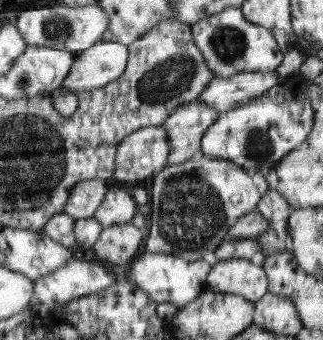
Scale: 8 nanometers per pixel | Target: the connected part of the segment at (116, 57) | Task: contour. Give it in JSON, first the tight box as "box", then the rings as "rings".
{"box":[61,41,128,91],"rings":[[[101,41],[78,52],[61,91],[91,91],[115,81],[125,71],[128,53],[125,44],[109,41]]]}

